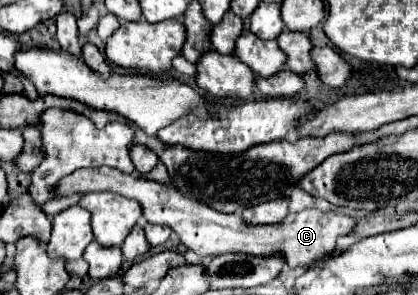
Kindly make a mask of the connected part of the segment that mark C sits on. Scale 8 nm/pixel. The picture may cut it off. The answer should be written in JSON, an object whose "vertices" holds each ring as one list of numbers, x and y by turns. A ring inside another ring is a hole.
{"vertices":[[98,166,98,168,90,168,90,170,76,170,74,174,62,178,62,182,58,182,58,196,66,196,66,194,74,194,74,192,88,194,88,192,98,192,98,190,108,190,108,192,138,200,142,204,144,218,150,224,170,226,180,236,180,240,186,244,186,248,194,250,198,256,216,256,216,254,226,254,226,252,244,252,244,254,254,254,254,256,266,256,266,254,274,254,274,252,282,250,286,256,286,264,290,268,296,268,296,266,306,268,306,266,334,254,336,240,340,236,348,236,356,228,356,218,342,214,342,212,336,212,336,210,322,212,318,208,306,208,306,210,288,214,278,224,252,226,252,224,246,224,240,214,224,214,224,212,212,210,206,204,200,204,196,200,182,196,174,186,166,186,166,184,160,184,154,180,134,178,134,176,122,174,120,170,114,170,108,166]]}

